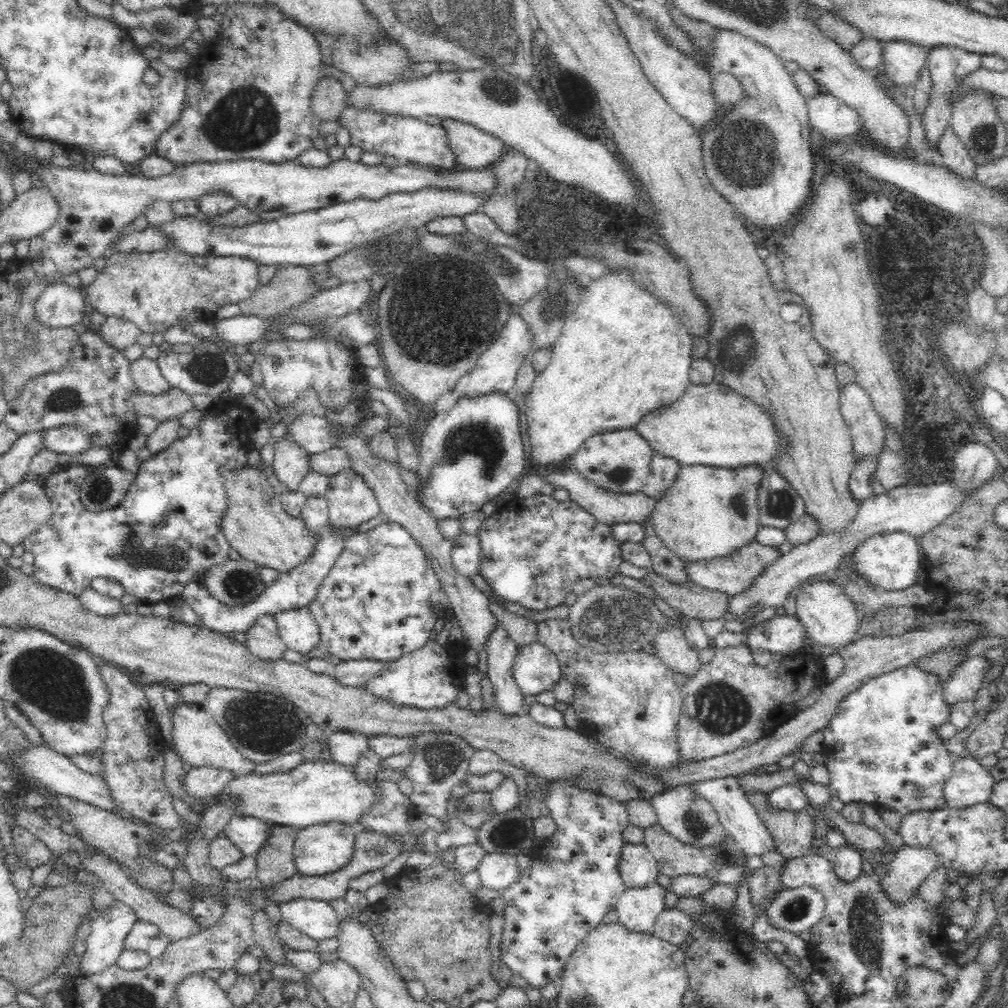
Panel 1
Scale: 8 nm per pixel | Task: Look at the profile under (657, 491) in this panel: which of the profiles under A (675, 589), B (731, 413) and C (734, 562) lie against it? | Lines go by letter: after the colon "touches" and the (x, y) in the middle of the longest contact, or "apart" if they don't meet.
A: apart
B: touches (668, 456)
C: apart

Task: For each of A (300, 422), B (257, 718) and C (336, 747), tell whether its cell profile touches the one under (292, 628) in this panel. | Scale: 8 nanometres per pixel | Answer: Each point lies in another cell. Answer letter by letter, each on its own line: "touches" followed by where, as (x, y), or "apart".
A: apart
B: apart
C: apart

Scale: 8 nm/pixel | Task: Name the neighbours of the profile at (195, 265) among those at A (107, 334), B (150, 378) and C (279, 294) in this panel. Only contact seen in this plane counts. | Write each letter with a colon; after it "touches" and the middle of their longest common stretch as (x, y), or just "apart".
A: touches (125, 319)
B: apart
C: touches (249, 296)

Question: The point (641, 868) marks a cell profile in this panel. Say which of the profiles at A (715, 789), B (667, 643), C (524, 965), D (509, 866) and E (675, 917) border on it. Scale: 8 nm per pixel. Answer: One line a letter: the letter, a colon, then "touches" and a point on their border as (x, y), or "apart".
A: apart
B: apart
C: touches (617, 867)
D: apart
E: apart

